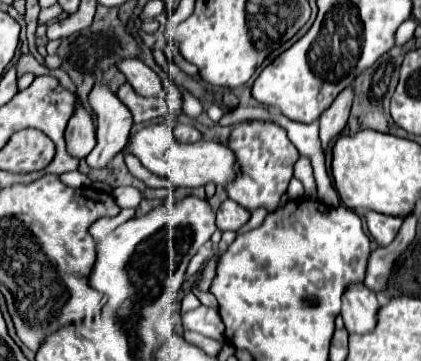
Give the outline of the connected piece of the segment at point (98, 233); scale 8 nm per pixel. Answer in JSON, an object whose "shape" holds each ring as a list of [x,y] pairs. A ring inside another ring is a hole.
{"shape":[[[120,209],[120,213],[114,217],[100,217],[90,225],[90,235],[98,241],[98,239],[106,237],[106,233],[112,233],[120,223],[124,223],[132,217],[134,217],[134,209]]]}

